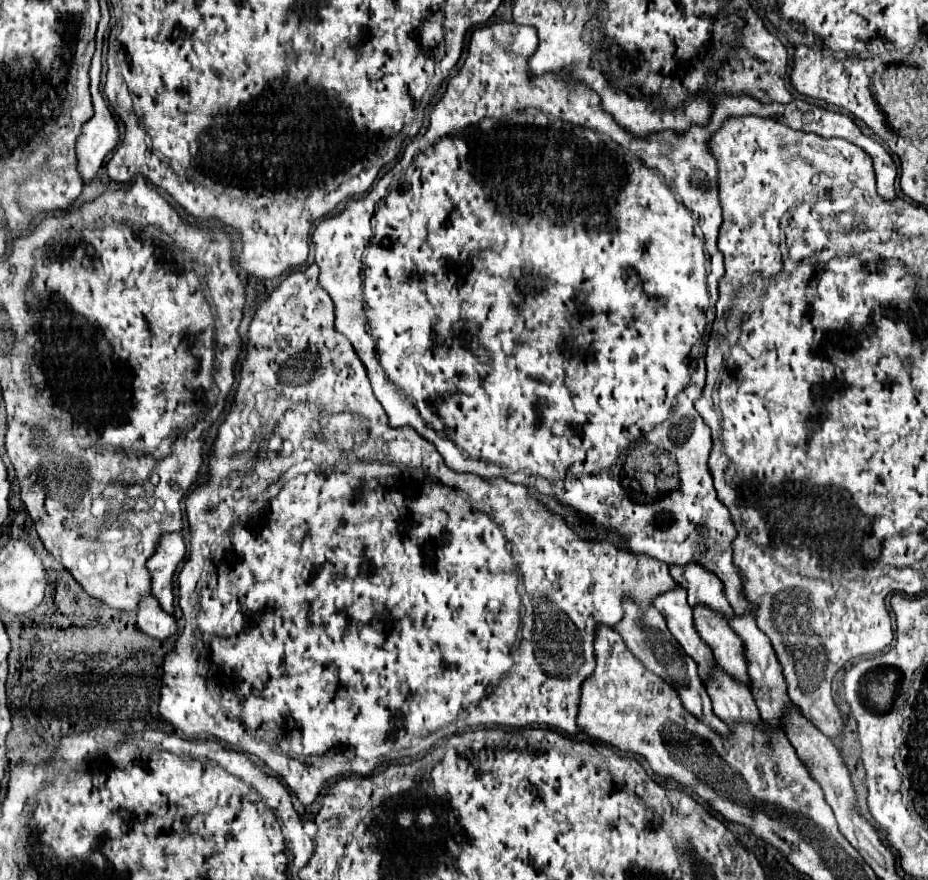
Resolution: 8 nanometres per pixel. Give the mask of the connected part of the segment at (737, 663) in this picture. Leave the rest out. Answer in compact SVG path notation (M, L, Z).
M694 610L694 624L698 634L712 646L718 666L730 678L750 688L748 658L742 638L728 626L728 622L720 622L720 618L708 614L708 610Z

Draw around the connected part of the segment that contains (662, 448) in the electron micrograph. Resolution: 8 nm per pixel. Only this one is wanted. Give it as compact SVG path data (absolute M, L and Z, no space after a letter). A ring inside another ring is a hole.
M496 22L490 26L476 28L472 32L472 38L468 44L466 62L460 68L460 72L456 76L452 76L446 94L434 106L426 134L418 136L416 140L412 140L406 146L402 158L396 162L392 172L386 172L380 178L380 182L372 188L370 194L366 194L358 200L350 200L338 216L326 218L316 226L316 230L312 234L314 236L312 242L314 242L314 250L316 250L316 264L320 268L318 282L330 294L330 298L334 302L334 314L336 314L334 326L342 336L346 336L352 342L356 356L366 366L374 396L382 404L390 426L392 428L398 428L400 424L412 426L422 438L426 438L426 440L430 438L436 444L438 452L444 456L444 462L452 470L472 472L474 460L480 460L480 462L488 462L488 464L506 468L508 472L530 472L532 476L522 476L520 482L538 488L540 494L554 496L562 506L570 506L578 514L578 518L590 522L590 526L586 530L584 528L576 530L578 536L594 538L604 532L616 532L622 536L628 550L632 550L632 552L648 552L656 560L674 564L674 566L686 566L686 564L696 562L696 564L704 566L706 570L714 572L722 580L724 594L738 616L742 616L746 612L754 614L756 604L746 598L744 578L732 560L732 540L736 538L736 528L732 524L728 508L716 498L712 474L708 468L710 436L708 434L692 436L694 438L692 442L696 442L696 444L700 442L702 446L688 448L688 450L694 450L694 454L680 454L678 434L672 432L670 424L662 416L662 406L674 406L676 396L684 390L684 386L688 386L690 376L696 370L696 358L692 356L692 348L696 344L700 344L706 334L704 332L706 330L706 314L708 314L710 303L714 306L718 302L718 282L724 276L722 254L716 248L718 228L722 224L722 210L718 204L718 186L716 186L716 162L714 162L712 154L708 154L706 140L712 136L712 130L716 130L716 126L720 126L720 122L728 114L756 114L756 116L764 116L764 118L776 118L776 120L782 120L782 124L796 128L796 130L814 132L824 138L844 138L844 140L860 146L874 160L876 186L878 186L878 194L884 200L896 198L896 192L894 192L896 164L890 158L890 154L878 142L864 136L860 132L860 128L846 114L830 112L826 108L820 108L820 106L804 102L804 100L792 100L788 104L778 104L778 102L764 104L748 94L720 94L720 96L710 98L710 104L714 110L712 110L708 124L704 124L704 126L690 124L690 128L682 134L676 134L674 130L664 130L666 138L674 146L674 156L672 158L656 156L654 162L646 162L646 160L650 160L646 154L658 154L658 134L662 134L662 132L654 132L644 138L632 136L608 112L604 112L600 108L600 96L596 96L594 90L590 90L580 80L570 84L568 70L546 72L540 78L530 74L528 58L536 52L536 48L538 48L538 34L536 34L534 26L520 26L514 22ZM612 134L616 138L622 138L626 146L614 142L610 138ZM696 222L704 232L705 242L702 242L702 238L696 234ZM408 396L412 400L412 406L416 410L420 410L418 418L410 418ZM654 464L674 464L674 468L656 468L656 484L620 484L622 470L626 470L626 474L648 474L648 472L654 472Z

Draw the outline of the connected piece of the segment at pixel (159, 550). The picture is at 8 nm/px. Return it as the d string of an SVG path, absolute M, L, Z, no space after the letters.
M162 534L154 554L146 562L146 568L150 572L152 580L152 594L160 600L160 606L174 614L174 594L172 594L172 576L178 568L178 564L184 560L184 540L180 534Z

